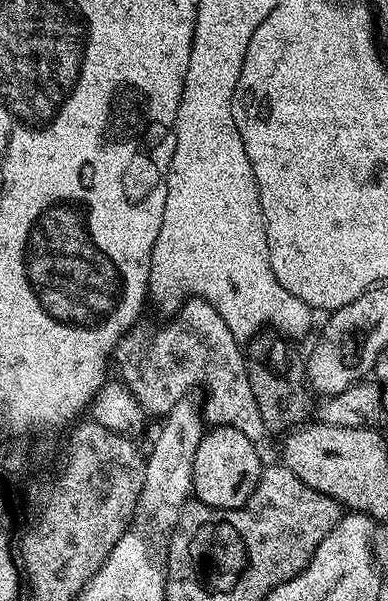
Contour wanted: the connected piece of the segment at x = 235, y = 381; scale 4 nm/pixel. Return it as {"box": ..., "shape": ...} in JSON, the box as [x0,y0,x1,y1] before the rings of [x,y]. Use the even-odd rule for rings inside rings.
{"box":[114,298,266,442],"shape":[[[188,298],[176,308],[172,321],[169,324],[164,324],[148,341],[145,342],[144,348],[140,344],[128,344],[125,343],[123,346],[116,349],[114,353],[114,360],[120,363],[120,376],[123,387],[131,392],[133,398],[140,404],[140,407],[144,409],[145,413],[149,417],[157,416],[157,418],[163,418],[167,416],[168,411],[172,409],[172,403],[174,398],[179,398],[185,394],[191,393],[191,388],[204,387],[204,400],[202,399],[202,416],[209,425],[215,426],[218,424],[229,424],[234,426],[238,430],[242,430],[242,434],[246,434],[246,438],[255,440],[257,442],[263,441],[263,436],[266,436],[266,429],[262,422],[262,414],[258,410],[258,402],[254,402],[254,390],[252,389],[252,381],[248,378],[248,365],[246,363],[245,353],[242,351],[242,344],[234,338],[234,334],[230,334],[230,326],[228,325],[227,319],[218,314],[218,310],[214,310],[212,304],[201,300],[199,298]],[[172,340],[176,340],[176,352],[177,356],[172,356]]]}

